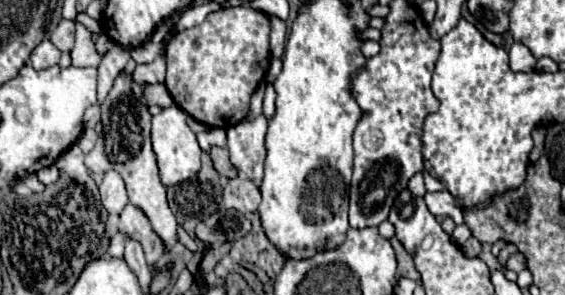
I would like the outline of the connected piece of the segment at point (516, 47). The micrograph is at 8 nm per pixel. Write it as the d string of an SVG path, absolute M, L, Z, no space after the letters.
M515 42L509 50L509 58L511 58L511 68L513 72L533 72L537 58L529 52L529 48L525 48L525 44Z

